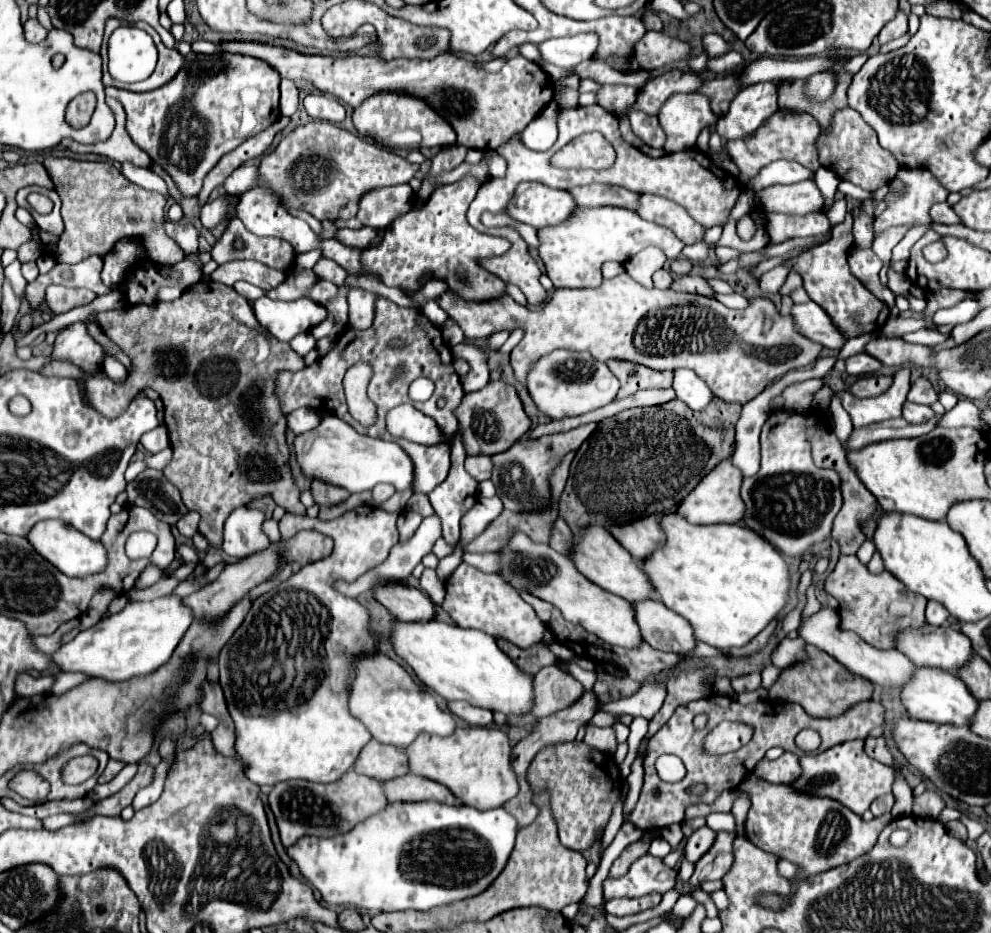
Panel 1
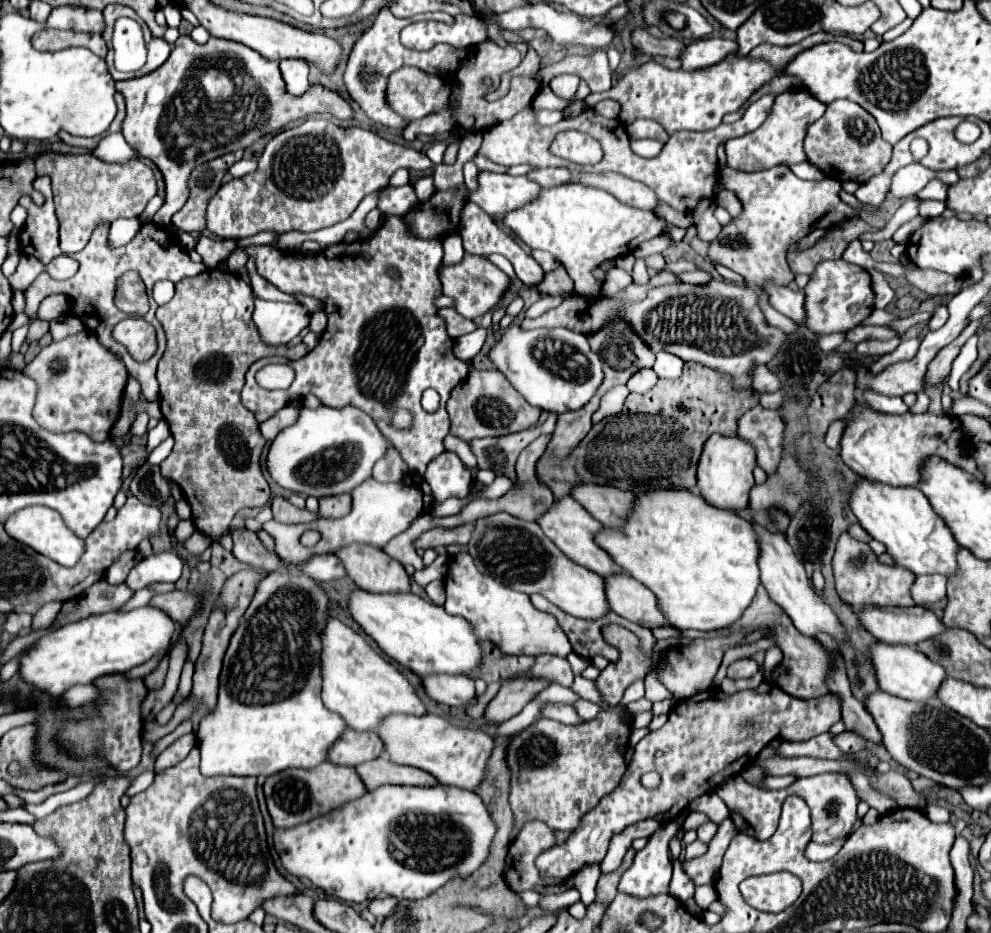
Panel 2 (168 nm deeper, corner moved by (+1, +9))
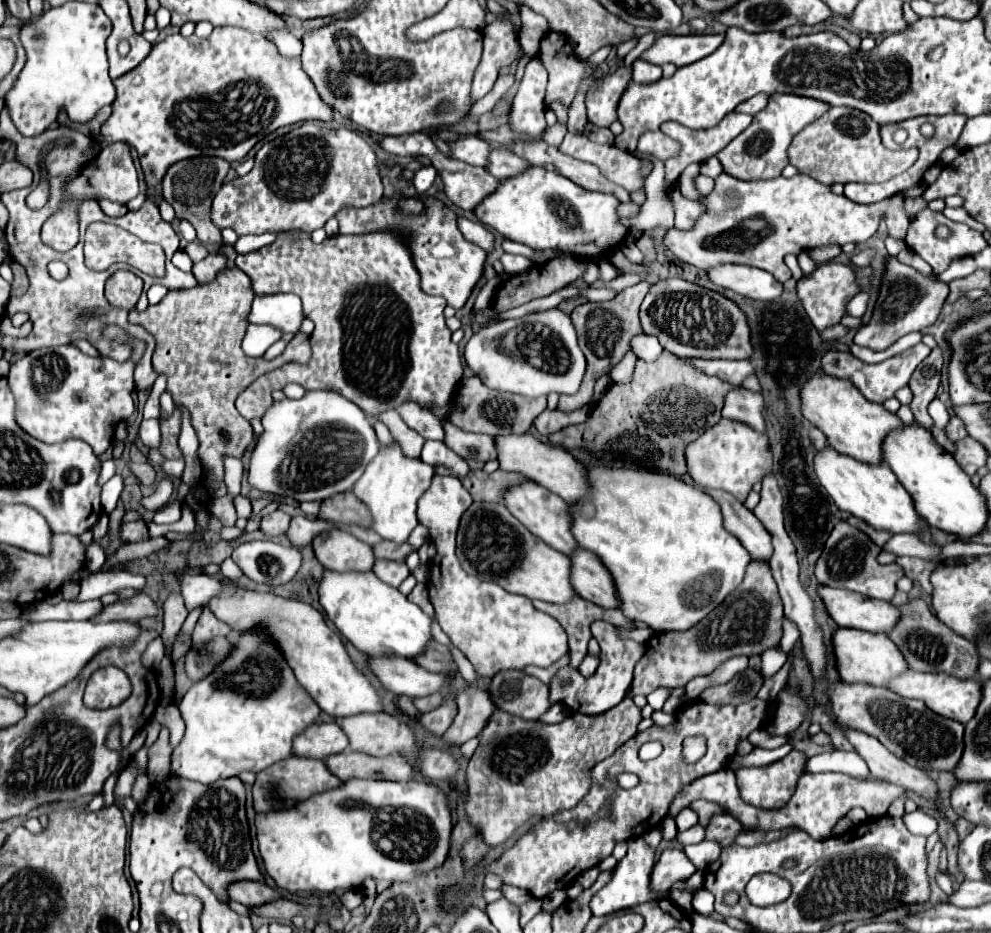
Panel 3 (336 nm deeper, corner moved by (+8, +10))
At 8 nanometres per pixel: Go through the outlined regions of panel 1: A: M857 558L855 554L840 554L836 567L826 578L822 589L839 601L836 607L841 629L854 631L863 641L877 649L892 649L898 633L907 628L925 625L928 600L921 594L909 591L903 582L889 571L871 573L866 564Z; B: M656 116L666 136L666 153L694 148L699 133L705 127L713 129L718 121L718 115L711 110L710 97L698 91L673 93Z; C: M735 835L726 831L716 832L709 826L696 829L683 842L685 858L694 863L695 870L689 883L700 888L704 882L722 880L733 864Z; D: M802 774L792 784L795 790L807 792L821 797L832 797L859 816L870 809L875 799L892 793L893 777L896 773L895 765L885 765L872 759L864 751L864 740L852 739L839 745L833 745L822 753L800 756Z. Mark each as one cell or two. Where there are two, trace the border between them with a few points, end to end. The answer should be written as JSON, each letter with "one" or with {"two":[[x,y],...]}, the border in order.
{"A":"one","B":"one","C":{"two":[[717,832],[710,847],[694,864]]},"D":"one"}

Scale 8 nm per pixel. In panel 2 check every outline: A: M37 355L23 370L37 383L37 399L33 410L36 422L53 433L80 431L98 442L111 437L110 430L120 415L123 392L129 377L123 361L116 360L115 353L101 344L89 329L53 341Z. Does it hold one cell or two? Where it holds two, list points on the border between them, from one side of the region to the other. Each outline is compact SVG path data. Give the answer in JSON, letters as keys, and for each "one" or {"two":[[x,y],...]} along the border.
{"A":"one"}

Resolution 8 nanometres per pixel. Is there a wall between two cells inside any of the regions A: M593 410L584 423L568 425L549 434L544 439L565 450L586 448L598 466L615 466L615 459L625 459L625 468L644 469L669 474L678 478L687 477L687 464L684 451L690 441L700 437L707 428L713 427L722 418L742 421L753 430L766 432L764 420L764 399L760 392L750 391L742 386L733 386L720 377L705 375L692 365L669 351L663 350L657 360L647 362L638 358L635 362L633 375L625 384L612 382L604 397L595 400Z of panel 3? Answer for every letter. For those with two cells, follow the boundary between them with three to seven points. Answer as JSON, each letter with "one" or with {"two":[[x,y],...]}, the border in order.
{"A":{"two":[[734,388],[731,388],[724,395],[721,410],[722,417]]}}

